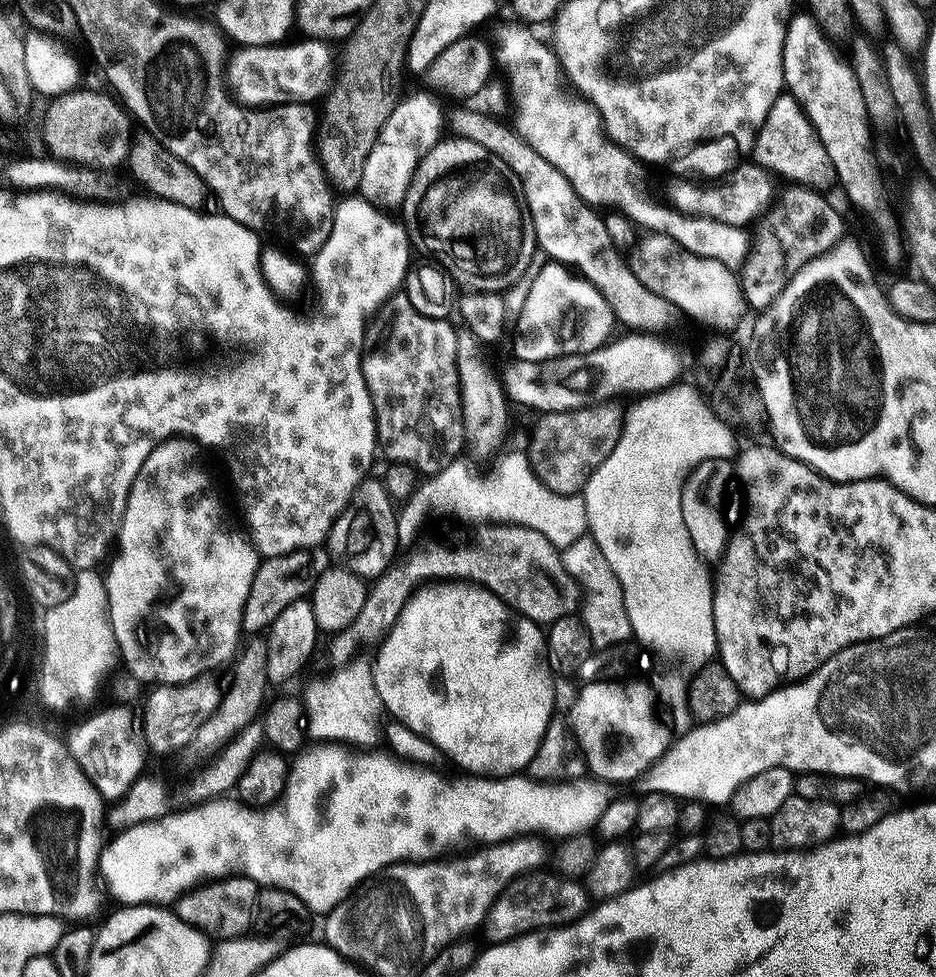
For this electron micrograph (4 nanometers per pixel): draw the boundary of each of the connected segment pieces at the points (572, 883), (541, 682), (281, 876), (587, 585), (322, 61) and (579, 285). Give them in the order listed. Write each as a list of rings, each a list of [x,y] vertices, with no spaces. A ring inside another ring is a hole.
[[[555,871],[526,872],[510,881],[498,894],[484,918],[482,933],[489,945],[505,944],[528,932],[539,932],[574,924],[590,908],[590,897],[579,879],[565,878]]]
[[[428,582],[416,588],[414,593],[406,600],[396,624],[379,641],[378,647],[380,646],[380,649],[376,652],[376,660],[371,661],[372,681],[376,687],[378,698],[384,703],[385,713],[389,717],[393,716],[398,723],[405,724],[410,731],[425,736],[433,744],[433,749],[437,753],[440,753],[443,748],[533,748],[537,751],[543,735],[546,734],[547,726],[554,717],[552,707],[556,704],[556,688],[552,685],[554,676],[546,659],[546,636],[541,625],[535,621],[525,618],[508,620],[508,614],[510,614],[510,608],[500,597],[476,583]],[[492,628],[502,630],[504,636],[512,636],[518,642],[512,650],[506,650],[504,656],[500,656],[492,662],[484,662],[484,642],[476,642],[476,640],[484,640],[484,634]]]
[[[316,742],[311,745],[313,748],[305,747],[291,761],[288,770],[288,781],[284,787],[284,794],[279,801],[271,804],[269,808],[251,808],[249,804],[240,803],[239,799],[217,798],[208,799],[197,803],[194,808],[188,808],[185,812],[169,811],[167,815],[160,816],[156,820],[143,821],[140,824],[129,824],[127,828],[117,831],[116,837],[112,841],[109,839],[103,845],[100,854],[99,875],[102,877],[102,884],[112,896],[124,906],[134,904],[155,904],[164,906],[169,901],[175,902],[184,895],[185,892],[192,891],[201,882],[215,882],[221,878],[231,877],[233,874],[240,873],[256,881],[257,885],[269,888],[281,888],[298,898],[302,898],[304,905],[313,914],[327,914],[338,902],[342,902],[348,897],[348,893],[357,884],[368,879],[369,876],[376,875],[382,869],[390,867],[391,864],[401,862],[432,862],[443,852],[448,852],[451,848],[456,848],[459,844],[464,844],[467,840],[473,840],[473,845],[487,846],[489,844],[499,844],[501,840],[514,840],[521,836],[531,836],[539,834],[541,837],[556,836],[563,838],[584,834],[595,825],[597,818],[606,810],[610,793],[609,785],[605,781],[595,778],[581,779],[559,779],[549,782],[547,779],[533,779],[528,774],[513,774],[511,776],[474,776],[471,774],[456,774],[460,776],[443,776],[440,772],[435,772],[432,768],[423,768],[420,764],[411,764],[408,760],[399,760],[396,756],[391,756],[388,752],[376,752],[380,750],[357,750],[352,746],[345,746],[340,742]]]
[[[587,534],[566,546],[560,556],[563,566],[576,580],[582,593],[582,619],[592,638],[593,649],[609,650],[616,644],[631,641],[632,626],[626,612],[626,599],[614,570],[610,570],[610,562],[606,562],[606,554],[602,554],[602,546],[598,546],[596,539]]]
[[[306,38],[301,41],[235,49],[224,65],[224,83],[232,98],[244,107],[255,108],[319,101],[331,87],[334,56],[330,54],[331,47],[323,40]]]
[[[548,262],[544,269],[534,279],[526,297],[525,305],[514,319],[516,337],[512,340],[511,355],[517,360],[538,362],[539,360],[553,360],[559,356],[578,356],[585,352],[593,352],[596,348],[603,348],[609,343],[614,330],[608,327],[609,305],[604,308],[606,298],[595,288],[590,281],[575,271],[569,270],[565,265]]]

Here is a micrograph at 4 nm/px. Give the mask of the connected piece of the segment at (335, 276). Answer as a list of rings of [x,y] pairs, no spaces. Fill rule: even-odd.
[[[348,194],[343,197],[344,200],[335,205],[333,214],[332,214],[332,229],[330,230],[330,238],[326,238],[326,242],[321,248],[316,251],[316,253],[311,257],[312,260],[312,272],[310,268],[310,276],[316,279],[316,288],[320,291],[320,296],[324,299],[324,308],[323,311],[330,318],[350,318],[350,329],[356,330],[365,323],[366,315],[364,312],[369,312],[368,314],[375,313],[382,305],[386,304],[388,301],[391,301],[392,297],[397,295],[401,291],[402,285],[405,283],[405,276],[407,275],[410,269],[410,262],[408,262],[408,252],[410,253],[410,245],[408,243],[408,232],[404,229],[403,223],[390,220],[387,216],[387,213],[380,211],[376,208],[375,205],[372,205],[363,196],[359,194]]]

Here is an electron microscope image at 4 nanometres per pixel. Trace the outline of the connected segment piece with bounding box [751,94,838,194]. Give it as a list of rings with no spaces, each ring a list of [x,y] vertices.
[[[781,94],[774,106],[770,106],[770,114],[766,114],[760,131],[756,134],[751,155],[755,163],[767,168],[769,173],[777,177],[789,176],[792,179],[789,181],[815,188],[821,194],[827,193],[827,188],[837,187],[834,162],[830,162],[830,154],[826,154],[826,146],[822,146],[814,126],[808,120],[808,115],[801,110],[799,102],[787,94]]]

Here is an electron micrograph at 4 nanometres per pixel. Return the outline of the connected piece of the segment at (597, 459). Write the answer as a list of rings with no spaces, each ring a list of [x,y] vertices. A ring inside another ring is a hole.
[[[616,402],[594,404],[569,412],[546,412],[532,428],[526,453],[534,474],[550,490],[558,495],[583,493],[591,476],[597,475],[600,464],[606,462],[610,450],[618,442],[624,429],[625,413]]]

